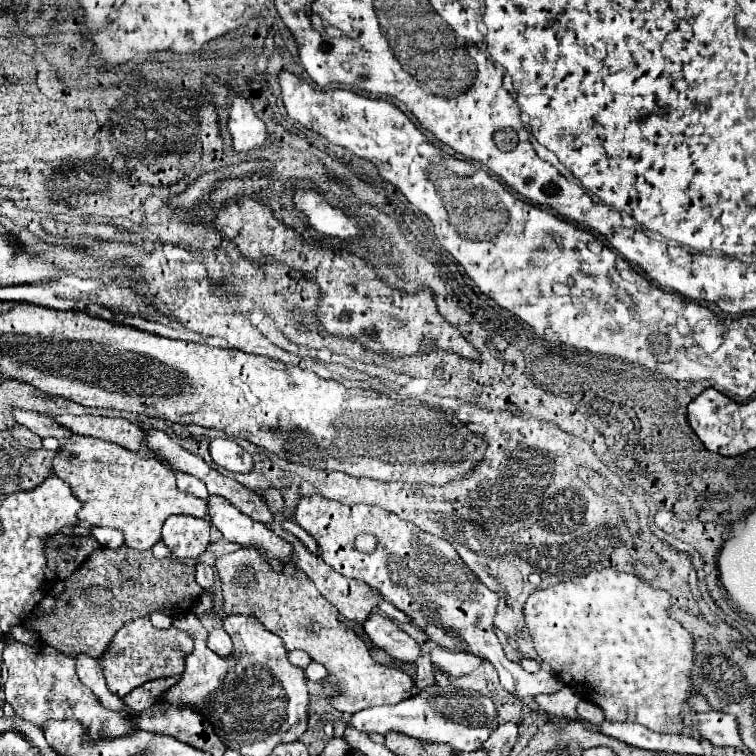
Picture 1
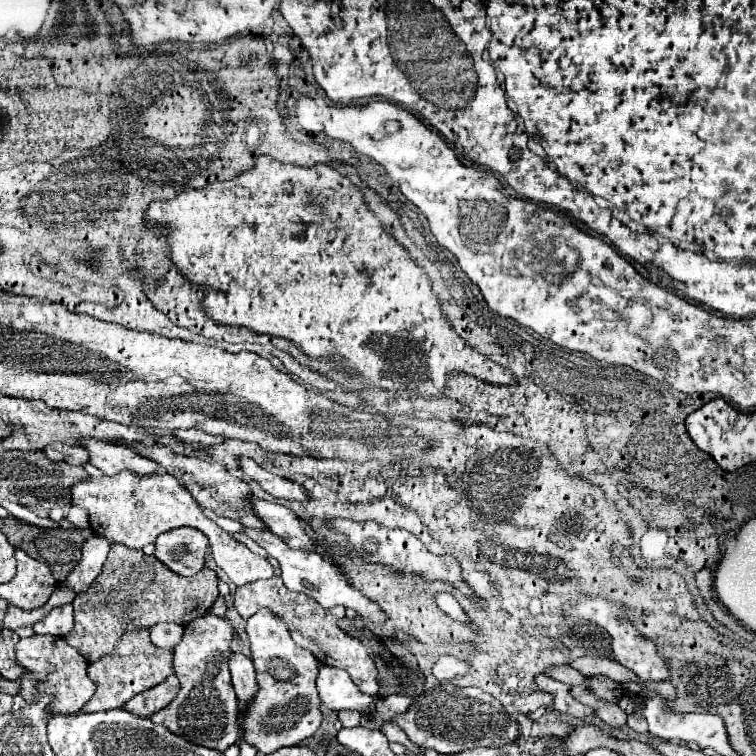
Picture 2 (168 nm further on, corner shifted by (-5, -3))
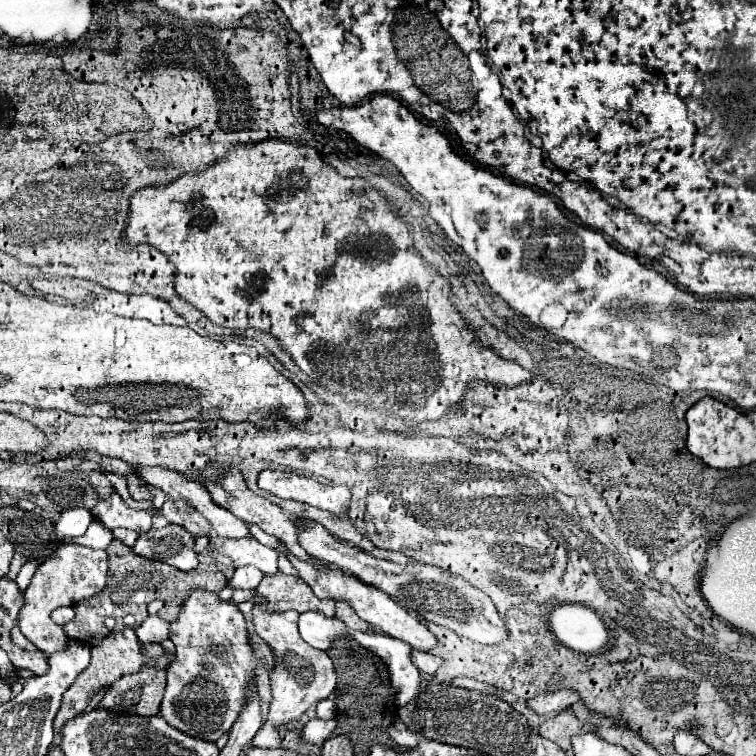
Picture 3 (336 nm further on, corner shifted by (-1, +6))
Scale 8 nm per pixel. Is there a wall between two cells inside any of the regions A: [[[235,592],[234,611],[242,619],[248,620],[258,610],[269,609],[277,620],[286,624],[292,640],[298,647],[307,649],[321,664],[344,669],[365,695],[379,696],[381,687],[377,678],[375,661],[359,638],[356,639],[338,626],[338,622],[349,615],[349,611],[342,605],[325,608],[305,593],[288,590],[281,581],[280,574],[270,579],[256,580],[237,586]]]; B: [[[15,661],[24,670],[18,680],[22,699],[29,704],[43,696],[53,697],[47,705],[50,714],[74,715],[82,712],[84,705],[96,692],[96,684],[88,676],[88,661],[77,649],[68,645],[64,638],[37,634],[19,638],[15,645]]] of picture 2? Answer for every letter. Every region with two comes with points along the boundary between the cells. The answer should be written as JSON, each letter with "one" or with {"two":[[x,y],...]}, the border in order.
{"A":"one","B":"one"}

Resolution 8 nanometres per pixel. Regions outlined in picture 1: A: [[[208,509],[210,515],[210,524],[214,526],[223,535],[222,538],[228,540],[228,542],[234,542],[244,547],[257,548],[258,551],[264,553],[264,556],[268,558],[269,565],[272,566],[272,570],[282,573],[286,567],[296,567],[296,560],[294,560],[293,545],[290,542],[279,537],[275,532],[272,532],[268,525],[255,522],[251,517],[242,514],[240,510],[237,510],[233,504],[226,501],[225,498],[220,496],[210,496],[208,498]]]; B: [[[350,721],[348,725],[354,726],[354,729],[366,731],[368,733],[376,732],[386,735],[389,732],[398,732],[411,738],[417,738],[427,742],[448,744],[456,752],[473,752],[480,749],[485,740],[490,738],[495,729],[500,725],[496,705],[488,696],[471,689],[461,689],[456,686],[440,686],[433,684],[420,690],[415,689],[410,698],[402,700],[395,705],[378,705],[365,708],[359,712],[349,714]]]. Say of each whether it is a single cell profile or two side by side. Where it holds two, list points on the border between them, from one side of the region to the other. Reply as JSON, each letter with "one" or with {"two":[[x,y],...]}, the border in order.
{"A":"one","B":"one"}

